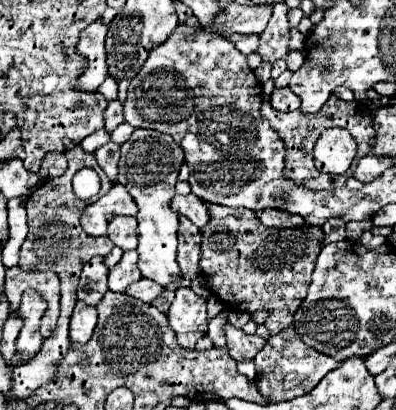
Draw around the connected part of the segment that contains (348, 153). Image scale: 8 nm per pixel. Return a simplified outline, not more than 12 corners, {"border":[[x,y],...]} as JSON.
{"border":[[345,129],[321,133],[315,165],[325,173],[345,173],[355,143],[345,143]]}

